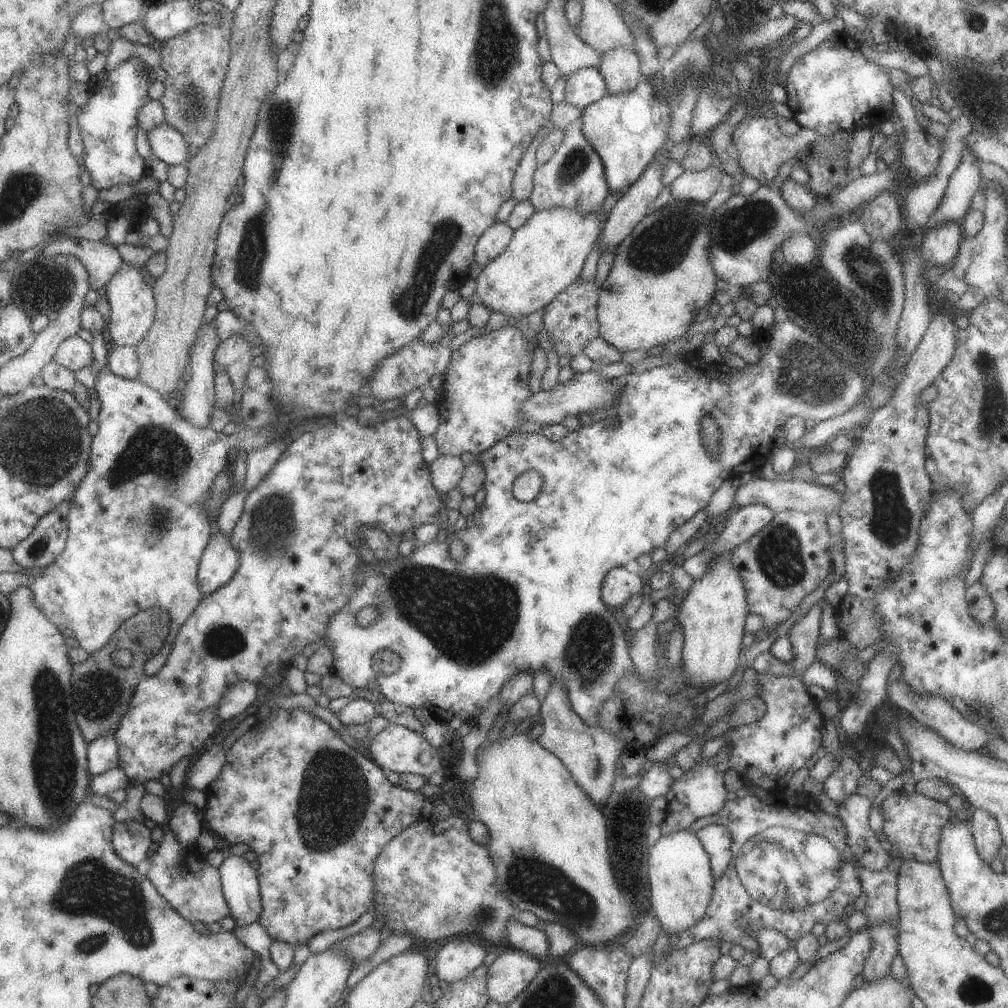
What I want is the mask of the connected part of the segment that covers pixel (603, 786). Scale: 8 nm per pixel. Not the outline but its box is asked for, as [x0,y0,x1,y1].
[536,677,624,805]

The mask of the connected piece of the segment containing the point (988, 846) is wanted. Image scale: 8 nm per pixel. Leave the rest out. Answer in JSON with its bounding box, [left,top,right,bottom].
[967,809,1003,864]

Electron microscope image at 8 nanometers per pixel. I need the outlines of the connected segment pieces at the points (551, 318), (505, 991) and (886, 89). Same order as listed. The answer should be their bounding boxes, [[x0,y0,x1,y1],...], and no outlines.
[[542,278,599,357],[486,947,542,1005],[781,31,893,137]]

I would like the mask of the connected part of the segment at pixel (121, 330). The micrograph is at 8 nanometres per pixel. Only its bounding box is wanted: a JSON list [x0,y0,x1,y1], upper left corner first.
[103,263,154,347]

